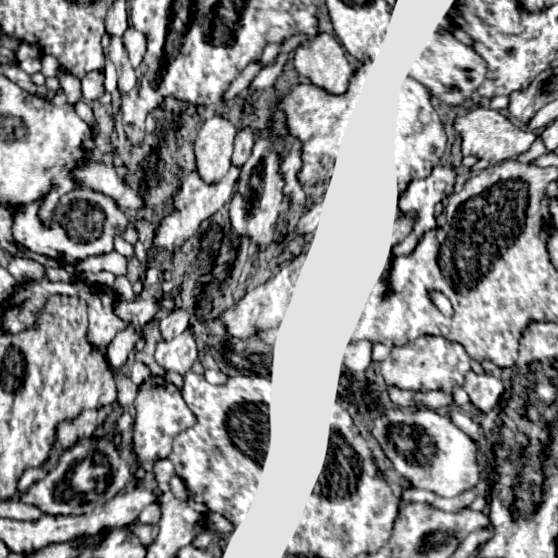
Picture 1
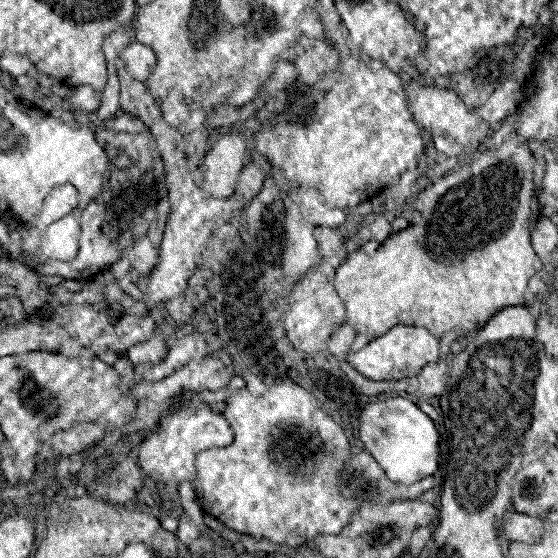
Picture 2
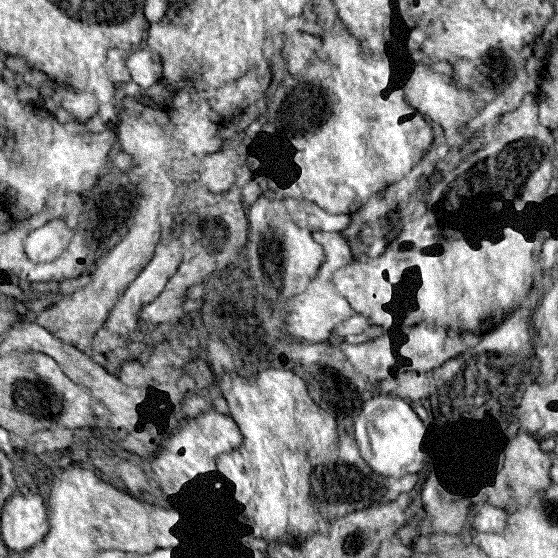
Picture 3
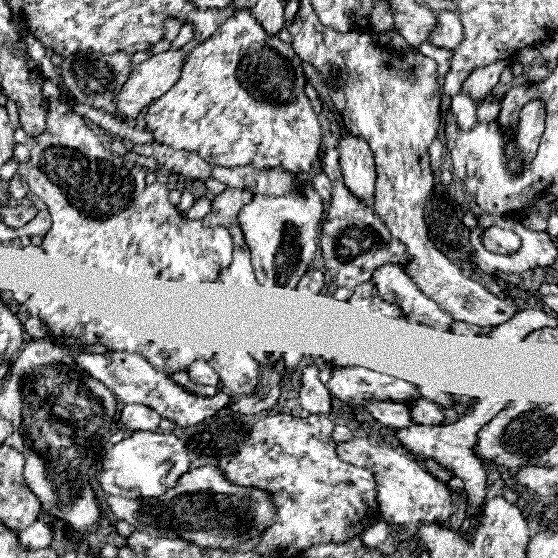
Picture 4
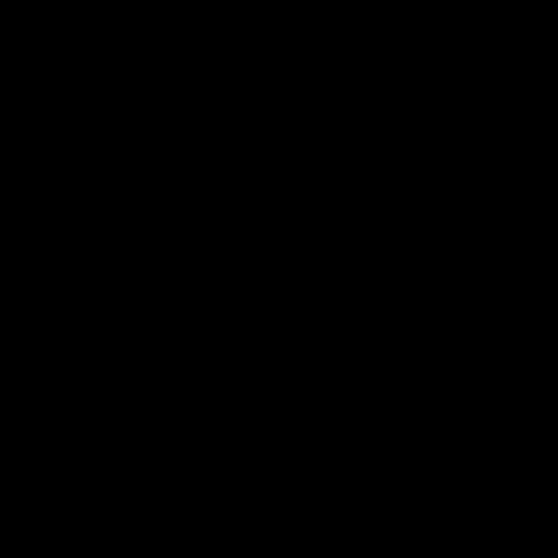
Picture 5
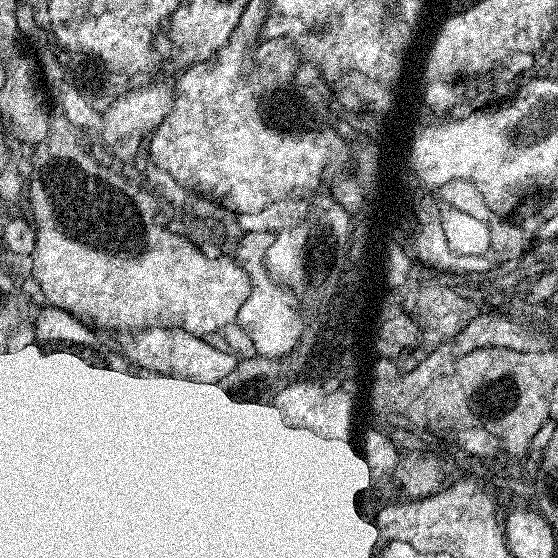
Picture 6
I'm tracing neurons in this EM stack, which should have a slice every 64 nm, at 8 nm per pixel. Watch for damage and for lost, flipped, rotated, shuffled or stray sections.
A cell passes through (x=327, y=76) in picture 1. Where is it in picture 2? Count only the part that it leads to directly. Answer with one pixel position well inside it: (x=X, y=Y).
(x=315, y=57)

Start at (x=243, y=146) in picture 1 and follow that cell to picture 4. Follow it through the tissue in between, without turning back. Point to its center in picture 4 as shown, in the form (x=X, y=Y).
(x=321, y=183)

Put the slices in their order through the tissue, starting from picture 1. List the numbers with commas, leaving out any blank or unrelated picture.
1, 2, 6, 3, 4

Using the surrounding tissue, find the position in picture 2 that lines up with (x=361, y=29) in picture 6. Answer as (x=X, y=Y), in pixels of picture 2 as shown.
(x=233, y=23)

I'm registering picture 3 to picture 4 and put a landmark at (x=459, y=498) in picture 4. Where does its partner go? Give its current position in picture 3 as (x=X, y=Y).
(x=130, y=472)

